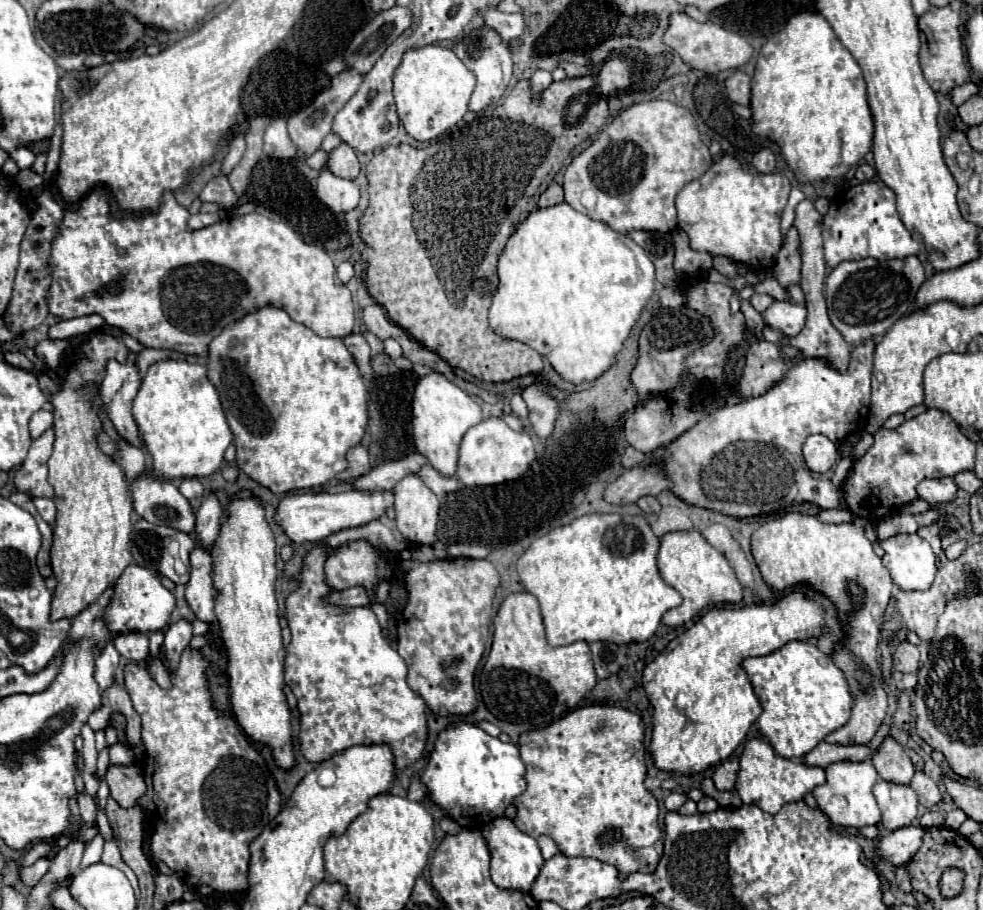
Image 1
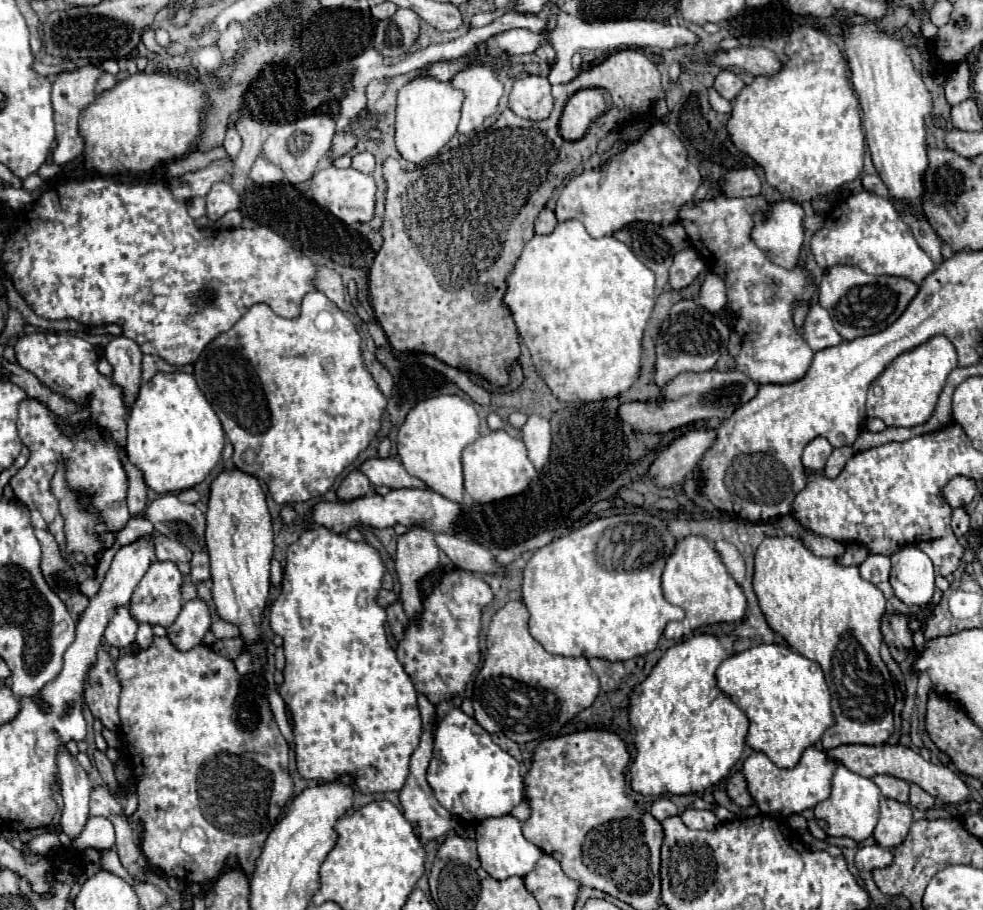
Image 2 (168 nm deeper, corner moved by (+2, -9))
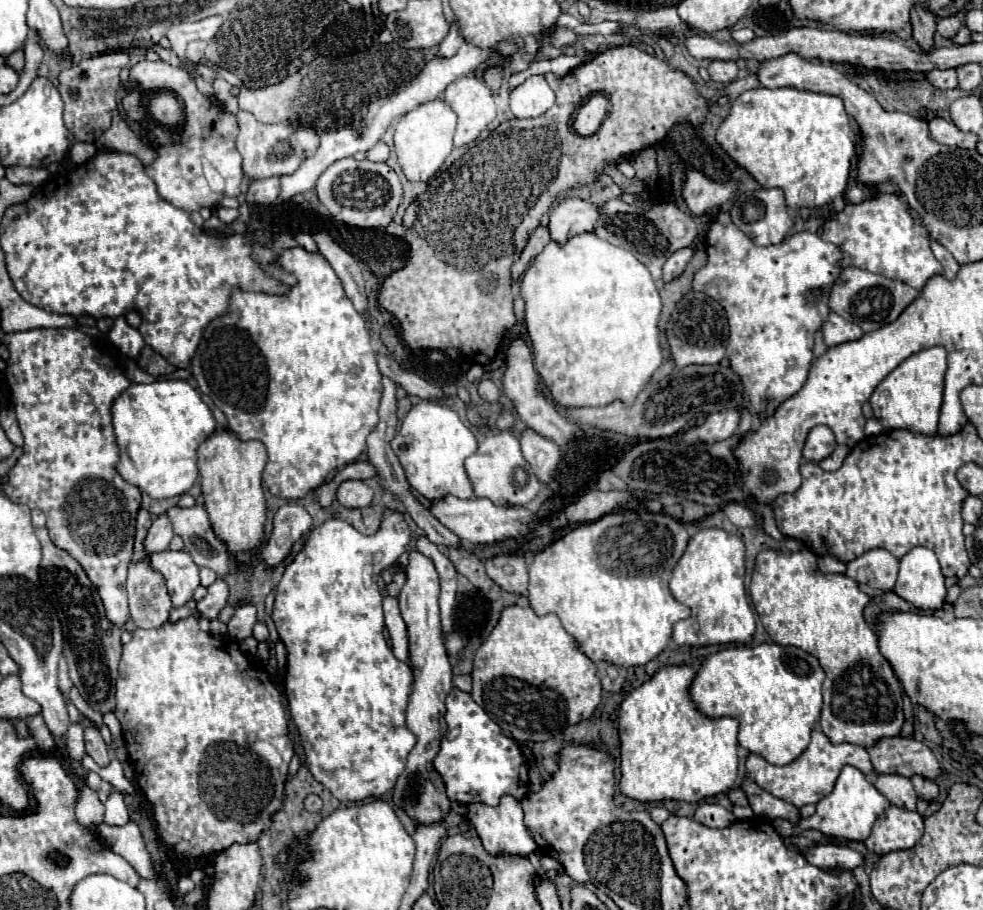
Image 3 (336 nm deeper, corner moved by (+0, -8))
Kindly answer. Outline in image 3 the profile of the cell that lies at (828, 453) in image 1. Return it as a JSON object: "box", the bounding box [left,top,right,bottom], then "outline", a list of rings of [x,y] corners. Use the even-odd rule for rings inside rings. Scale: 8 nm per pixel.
{"box":[803,425,837,463],"outline":[[[815,425],[807,435],[807,441],[805,441],[805,447],[803,447],[803,457],[807,461],[819,463],[821,459],[825,459],[833,453],[835,445],[837,443],[835,443],[833,431],[827,425]]]}

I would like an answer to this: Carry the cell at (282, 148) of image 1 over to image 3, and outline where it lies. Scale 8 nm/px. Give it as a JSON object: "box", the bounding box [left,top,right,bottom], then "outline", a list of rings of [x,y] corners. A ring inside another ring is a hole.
{"box":[247,177,279,205],"outline":[[[279,177],[253,181],[247,191],[247,205],[273,205],[279,195]]]}

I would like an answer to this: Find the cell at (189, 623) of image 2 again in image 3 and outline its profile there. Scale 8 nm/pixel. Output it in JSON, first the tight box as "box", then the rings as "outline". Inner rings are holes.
{"box":[197,577,229,619],"outline":[[[217,577],[217,581],[207,589],[207,595],[197,603],[197,609],[207,615],[207,619],[215,619],[219,611],[225,607],[229,597],[229,585]]]}

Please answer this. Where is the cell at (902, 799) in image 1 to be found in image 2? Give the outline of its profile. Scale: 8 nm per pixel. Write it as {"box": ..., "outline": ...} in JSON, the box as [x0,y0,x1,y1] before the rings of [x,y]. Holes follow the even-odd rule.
{"box":[873,798,911,848],"outline":[[[883,798],[879,804],[879,822],[875,826],[873,838],[879,846],[895,848],[905,840],[911,822],[911,808],[907,804]]]}

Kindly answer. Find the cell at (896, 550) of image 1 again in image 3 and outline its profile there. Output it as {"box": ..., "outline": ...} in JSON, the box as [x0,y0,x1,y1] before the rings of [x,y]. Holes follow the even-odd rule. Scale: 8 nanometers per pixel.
{"box":[893,547,947,609],"outline":[[[913,547],[901,559],[899,577],[893,591],[917,609],[941,609],[947,597],[947,587],[937,555],[927,547]]]}

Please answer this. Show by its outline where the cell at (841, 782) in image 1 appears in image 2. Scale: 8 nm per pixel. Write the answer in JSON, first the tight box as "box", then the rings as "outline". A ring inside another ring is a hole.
{"box":[815,766,881,842],"outline":[[[837,766],[831,778],[831,796],[815,806],[815,820],[829,836],[847,836],[857,842],[867,840],[879,818],[881,792],[871,778],[859,776],[845,766]]]}

